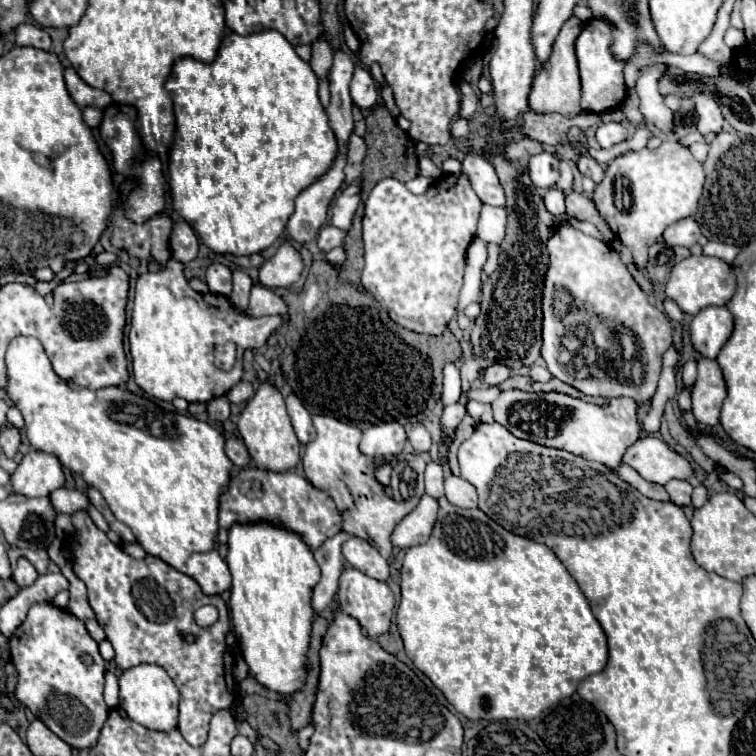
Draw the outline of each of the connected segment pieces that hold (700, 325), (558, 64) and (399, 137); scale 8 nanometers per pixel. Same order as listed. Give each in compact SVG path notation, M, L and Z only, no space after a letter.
M710 306L700 310L690 322L690 340L694 348L710 360L716 360L718 352L726 344L734 330L732 314L726 306Z
M576 16L568 18L568 22L562 26L562 30L554 42L550 60L542 66L542 70L534 78L532 92L528 98L530 110L540 112L540 114L558 112L568 118L574 118L576 114L582 112L582 108L580 108L580 74L578 74L578 60L576 60L576 50L574 50L574 42L580 36L580 32L582 32L582 22Z
M374 108L370 112L370 116L366 118L368 120L368 130L366 130L366 144L368 144L368 154L364 158L364 172L362 172L362 200L366 200L366 196L370 194L370 190L382 180L382 178L396 178L400 182L408 182L412 178L418 176L418 158L416 158L416 152L414 152L414 142L412 138L408 138L408 134L404 130L400 130L398 126L392 124L392 118L390 122L386 120L386 116L382 114L388 114L384 108Z

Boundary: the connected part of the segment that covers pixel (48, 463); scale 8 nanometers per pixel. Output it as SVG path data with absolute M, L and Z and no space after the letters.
M30 450L12 474L12 490L22 496L48 496L64 486L64 470L54 454Z

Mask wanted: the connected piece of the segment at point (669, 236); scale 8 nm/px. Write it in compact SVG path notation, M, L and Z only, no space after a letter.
M684 218L684 220L668 226L662 236L664 236L664 242L668 246L692 248L698 242L698 238L700 238L700 228L698 228L694 218Z

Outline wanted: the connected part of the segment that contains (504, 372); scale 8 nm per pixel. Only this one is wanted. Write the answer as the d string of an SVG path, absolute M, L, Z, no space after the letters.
M492 364L484 372L484 384L486 386L498 386L510 376L510 370L504 364Z

